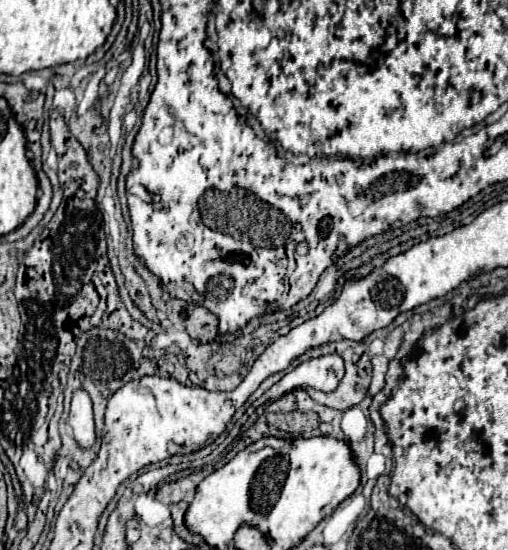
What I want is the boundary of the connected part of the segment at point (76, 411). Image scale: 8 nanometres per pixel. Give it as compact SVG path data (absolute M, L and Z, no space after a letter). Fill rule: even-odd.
M83 388L73 392L69 424L73 428L75 440L83 448L91 448L95 444L95 426L93 426L93 412L91 412L91 398Z

